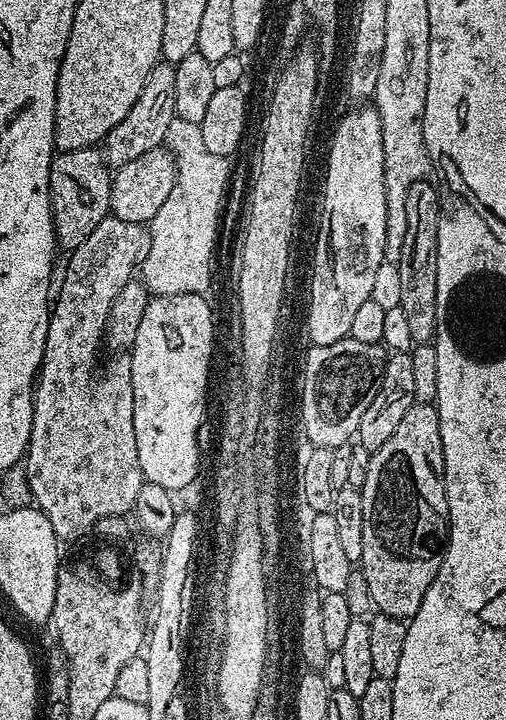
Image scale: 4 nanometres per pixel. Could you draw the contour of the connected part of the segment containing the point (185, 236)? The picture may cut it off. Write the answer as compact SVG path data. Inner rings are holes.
M176 115L170 122L166 148L175 156L176 181L174 190L170 190L170 198L162 202L162 210L158 210L158 214L154 214L154 218L147 225L150 254L146 254L142 265L142 279L148 285L149 293L157 296L190 294L197 289L204 289L208 284L208 266L217 259L216 239L220 236L220 211L224 208L228 175L232 172L231 166L228 165L231 164L229 157L206 150L199 124L186 122L181 116Z

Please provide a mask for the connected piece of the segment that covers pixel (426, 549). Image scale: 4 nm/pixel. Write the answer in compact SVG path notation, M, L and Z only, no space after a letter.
M417 402L410 406L410 410L406 410L406 415L403 416L398 430L394 430L392 437L382 446L378 446L376 452L372 453L370 466L366 470L366 482L359 490L362 494L363 525L362 558L358 568L364 572L367 585L370 586L370 598L372 599L375 611L379 615L393 616L407 622L411 620L414 614L418 614L418 606L422 606L422 598L426 598L426 590L430 590L430 582L434 582L434 578L442 566L444 547L448 545L448 499L444 489L444 455L442 454L440 419L438 418L438 410L435 403L421 404Z

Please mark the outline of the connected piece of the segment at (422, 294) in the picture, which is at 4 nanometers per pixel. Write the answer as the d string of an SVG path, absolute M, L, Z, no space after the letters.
M425 178L414 182L414 186L410 186L410 190L406 194L406 242L402 242L402 254L400 255L400 273L402 274L402 302L400 307L403 313L406 314L407 324L410 329L410 338L416 344L427 344L435 337L436 334L436 319L438 318L438 222L440 221L440 202L442 199L441 193L436 193L436 188L431 184L431 179Z

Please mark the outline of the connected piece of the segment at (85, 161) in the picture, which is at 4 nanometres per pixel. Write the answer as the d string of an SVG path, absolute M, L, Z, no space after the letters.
M93 146L82 150L57 151L50 166L50 198L52 199L52 221L56 227L56 242L61 249L71 250L82 246L94 226L110 214L112 203L113 173L105 153Z

